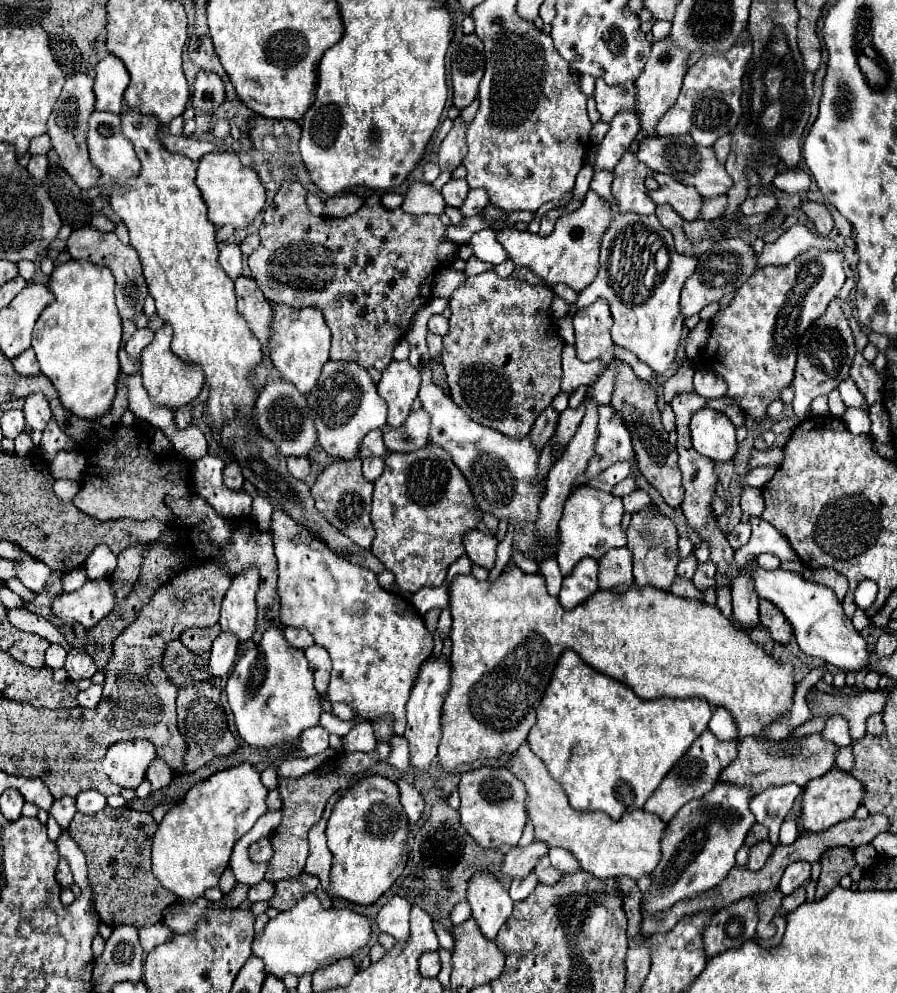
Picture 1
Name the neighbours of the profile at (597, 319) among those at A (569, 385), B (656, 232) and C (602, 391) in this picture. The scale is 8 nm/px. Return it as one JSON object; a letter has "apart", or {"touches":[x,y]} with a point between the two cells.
{"A":{"touches":[586,362]},"B":{"touches":[610,311]},"C":{"touches":[608,364]}}

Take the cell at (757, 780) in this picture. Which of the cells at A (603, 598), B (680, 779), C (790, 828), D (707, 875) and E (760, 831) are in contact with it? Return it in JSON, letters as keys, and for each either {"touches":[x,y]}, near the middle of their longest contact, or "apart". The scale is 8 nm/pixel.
{"A":{"touches":[756,739]},"B":{"touches":[731,761]},"C":"apart","D":{"touches":[739,785]},"E":"apart"}

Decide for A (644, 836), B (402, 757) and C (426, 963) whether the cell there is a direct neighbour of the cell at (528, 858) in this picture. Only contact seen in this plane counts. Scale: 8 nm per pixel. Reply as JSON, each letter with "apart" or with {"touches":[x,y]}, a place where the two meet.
{"A":{"touches":[543,842]},"B":"apart","C":"apart"}

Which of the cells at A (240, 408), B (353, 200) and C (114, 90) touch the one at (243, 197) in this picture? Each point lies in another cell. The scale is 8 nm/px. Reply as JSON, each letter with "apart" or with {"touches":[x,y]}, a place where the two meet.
{"A":{"touches":[202,198]},"B":"apart","C":"apart"}

